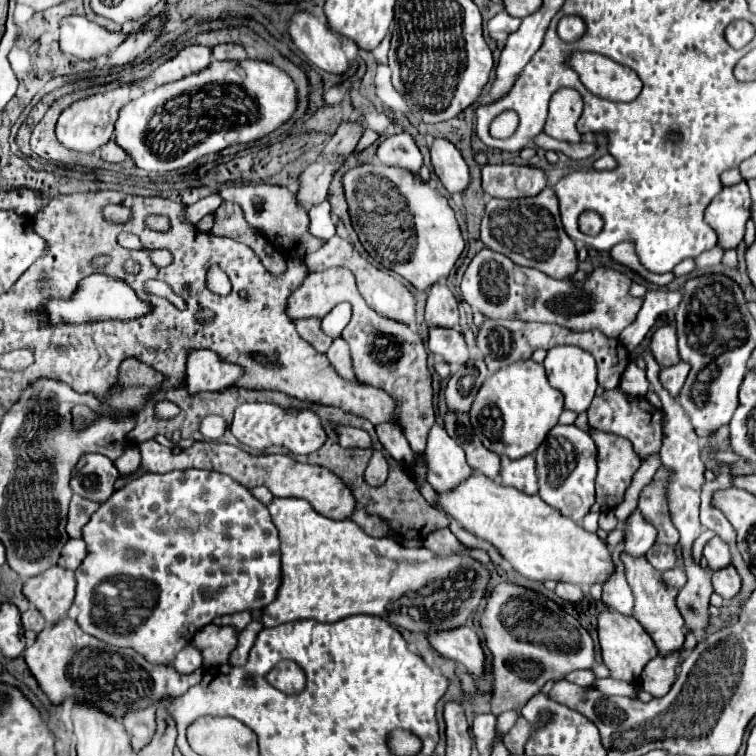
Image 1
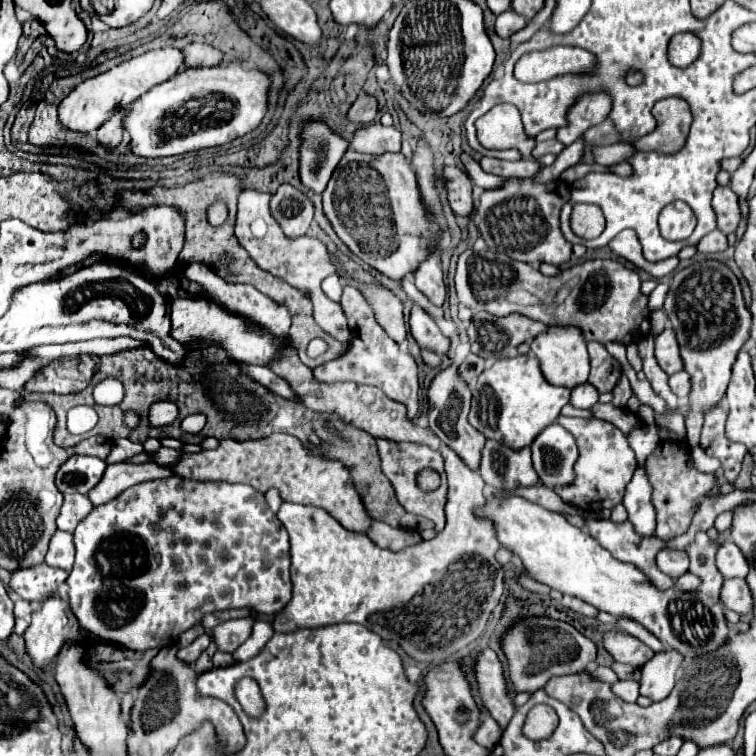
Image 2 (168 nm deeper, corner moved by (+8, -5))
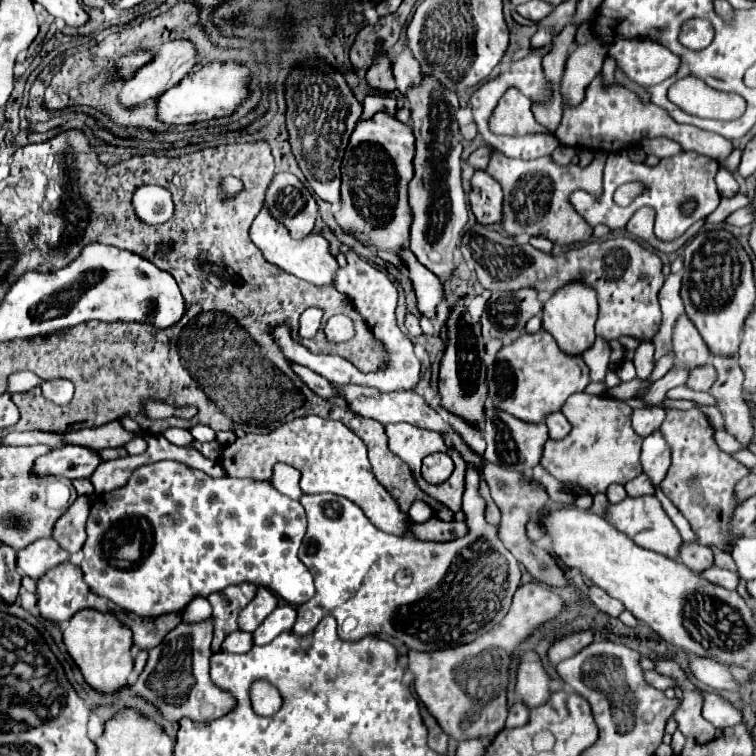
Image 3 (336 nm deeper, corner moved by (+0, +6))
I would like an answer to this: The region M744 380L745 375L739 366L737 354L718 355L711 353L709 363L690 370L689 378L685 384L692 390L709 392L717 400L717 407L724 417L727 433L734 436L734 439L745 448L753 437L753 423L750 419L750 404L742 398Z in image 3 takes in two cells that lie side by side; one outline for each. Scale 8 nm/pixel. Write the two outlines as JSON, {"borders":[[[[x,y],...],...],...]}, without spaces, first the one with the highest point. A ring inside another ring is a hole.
{"borders":[[[[711,353],[709,365],[717,370],[717,380],[707,392],[717,400],[727,433],[745,448],[753,437],[753,423],[750,404],[742,398],[745,375],[739,366],[738,356]]],[[[707,363],[704,366],[692,368],[685,383],[688,388],[697,391],[707,392],[717,380],[717,370]]]]}

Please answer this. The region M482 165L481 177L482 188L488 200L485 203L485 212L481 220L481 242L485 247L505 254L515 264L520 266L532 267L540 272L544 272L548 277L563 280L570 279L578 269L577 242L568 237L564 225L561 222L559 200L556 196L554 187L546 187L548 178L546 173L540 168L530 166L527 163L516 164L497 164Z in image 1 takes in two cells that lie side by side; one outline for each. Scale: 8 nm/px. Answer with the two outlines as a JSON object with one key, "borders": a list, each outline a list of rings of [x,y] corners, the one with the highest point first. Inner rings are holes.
{"borders":[[[[527,163],[482,165],[481,177],[482,188],[488,198],[516,199],[537,194],[544,190],[548,178],[546,173],[540,168],[530,166]]],[[[554,187],[544,188],[537,196],[488,198],[480,224],[481,242],[484,246],[505,254],[515,264],[532,267],[558,280],[570,279],[579,270],[577,242],[565,232]]]]}

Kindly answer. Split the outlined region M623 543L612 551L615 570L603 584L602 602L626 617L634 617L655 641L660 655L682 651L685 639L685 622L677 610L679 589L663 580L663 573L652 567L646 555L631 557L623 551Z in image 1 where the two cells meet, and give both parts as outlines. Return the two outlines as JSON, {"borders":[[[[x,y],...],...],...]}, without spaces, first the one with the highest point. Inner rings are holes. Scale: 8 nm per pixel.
{"borders":[[[[623,543],[618,544],[612,551],[615,570],[608,582],[603,584],[602,602],[612,610],[616,610],[626,617],[633,617],[634,596],[625,576],[624,563],[621,553],[624,549]]],[[[622,551],[621,560],[625,567],[625,576],[634,596],[633,617],[655,641],[660,655],[682,651],[685,639],[685,622],[677,610],[676,597],[679,589],[663,580],[663,573],[652,567],[646,555],[631,557]]]]}

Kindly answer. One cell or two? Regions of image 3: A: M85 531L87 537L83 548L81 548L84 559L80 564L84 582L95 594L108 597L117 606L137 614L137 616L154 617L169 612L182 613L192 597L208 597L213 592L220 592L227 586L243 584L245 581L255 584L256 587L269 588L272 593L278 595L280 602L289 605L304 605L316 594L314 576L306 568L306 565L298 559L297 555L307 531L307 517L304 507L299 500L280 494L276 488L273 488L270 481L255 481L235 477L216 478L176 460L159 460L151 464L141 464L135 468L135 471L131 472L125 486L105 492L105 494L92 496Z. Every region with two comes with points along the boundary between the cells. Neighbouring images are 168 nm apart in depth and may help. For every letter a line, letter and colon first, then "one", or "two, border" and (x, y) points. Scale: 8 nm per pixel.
A: one

